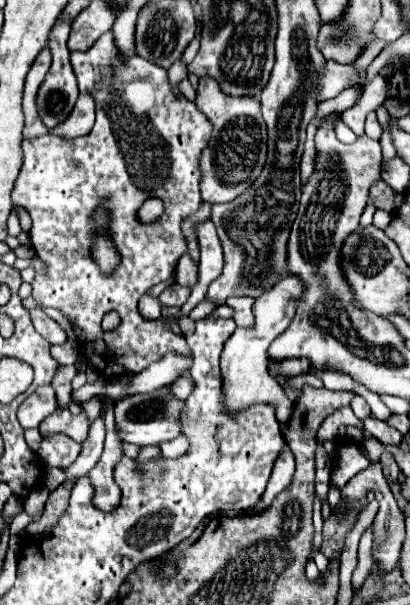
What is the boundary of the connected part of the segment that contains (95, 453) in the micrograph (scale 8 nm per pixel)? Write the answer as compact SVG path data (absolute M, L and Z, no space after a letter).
M96 418L94 424L90 426L86 442L82 442L82 452L80 452L78 460L66 470L66 478L82 478L96 466L96 462L100 460L100 454L102 454L102 446L104 446L104 434L106 434L104 420Z

